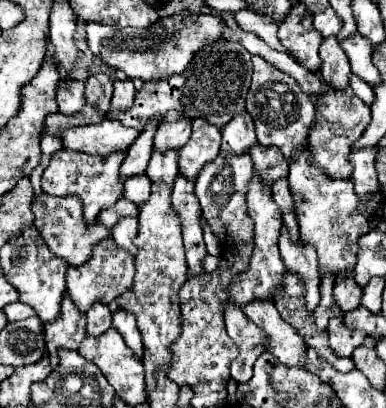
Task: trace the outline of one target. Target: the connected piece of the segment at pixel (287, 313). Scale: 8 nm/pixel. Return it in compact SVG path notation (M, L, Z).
M284 275L284 287L280 289L280 295L276 295L274 305L282 319L298 329L304 343L312 347L322 361L330 363L340 373L350 373L354 369L352 359L336 359L336 355L328 351L328 333L324 331L324 335L320 335L312 323L312 315L304 315L304 295L300 295L300 279L296 279L296 275Z

